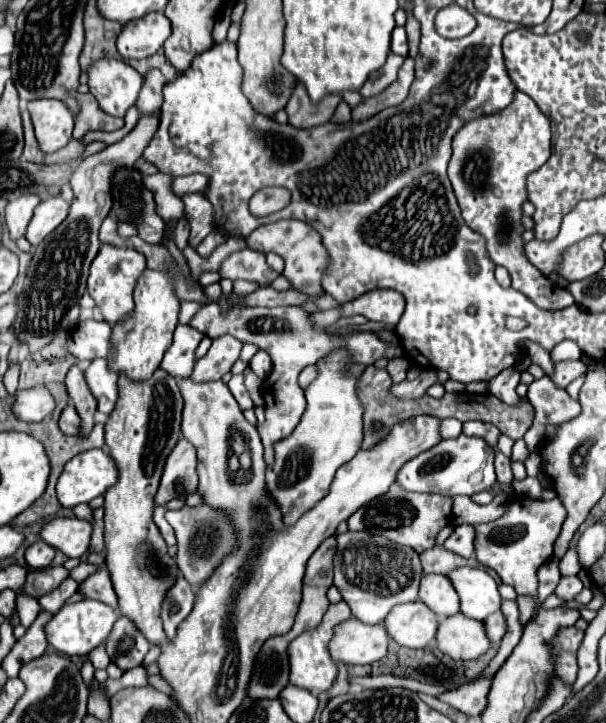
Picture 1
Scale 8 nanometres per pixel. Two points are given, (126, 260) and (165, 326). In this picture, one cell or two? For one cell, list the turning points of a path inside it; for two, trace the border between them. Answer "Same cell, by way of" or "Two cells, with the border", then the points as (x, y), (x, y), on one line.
Two cells, with the border (112, 326), (116, 326), (128, 319), (129, 314), (134, 310), (133, 294), (138, 277), (141, 277), (146, 267)

